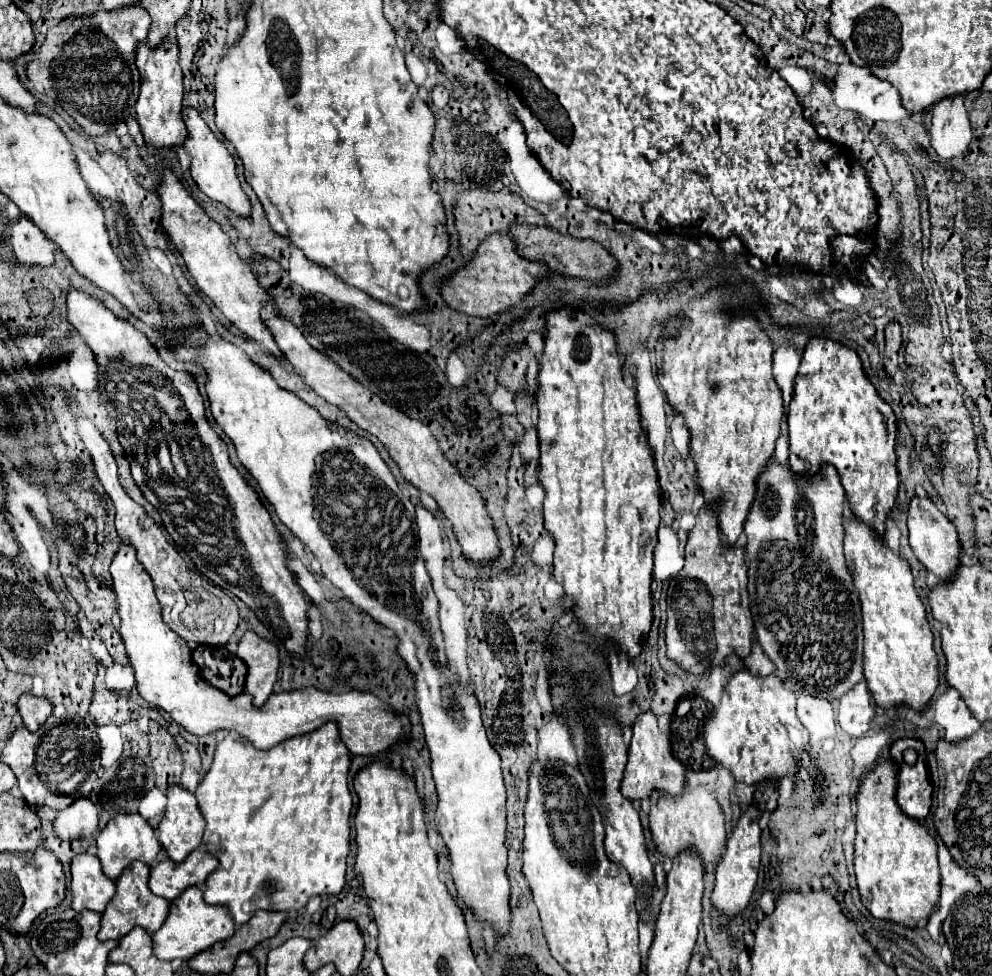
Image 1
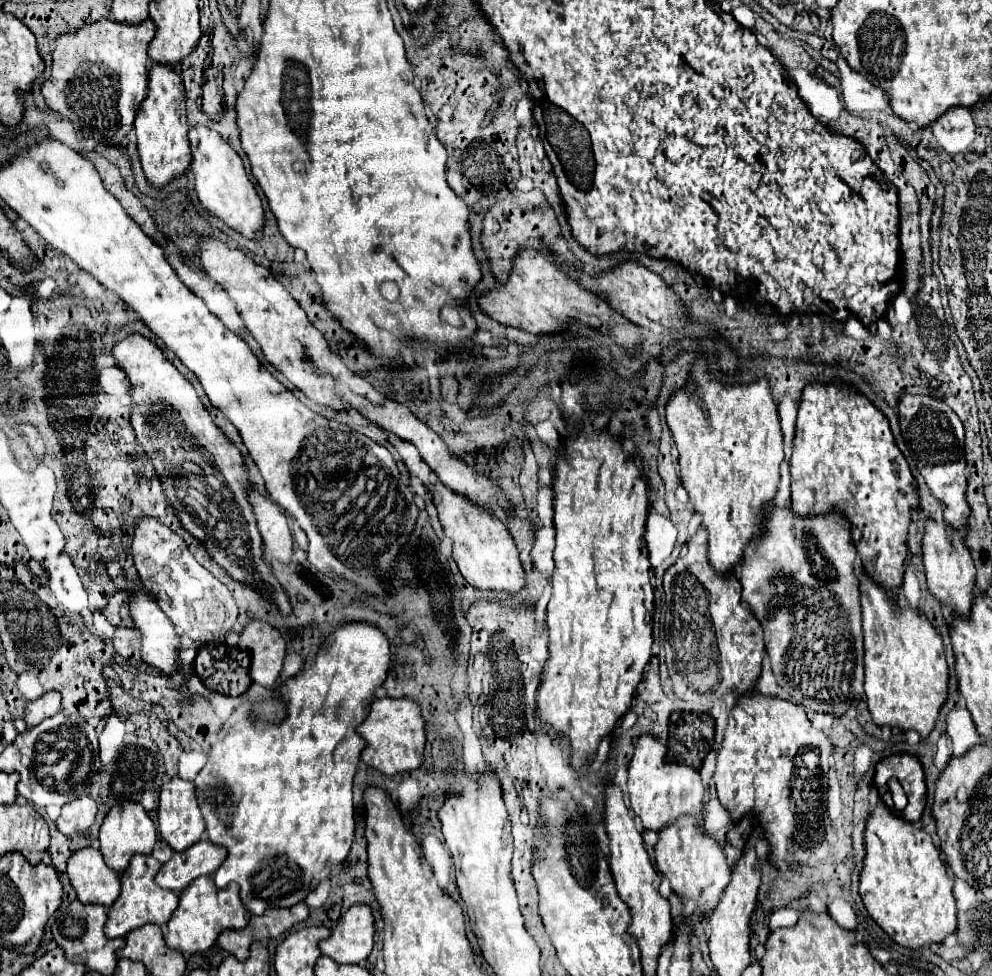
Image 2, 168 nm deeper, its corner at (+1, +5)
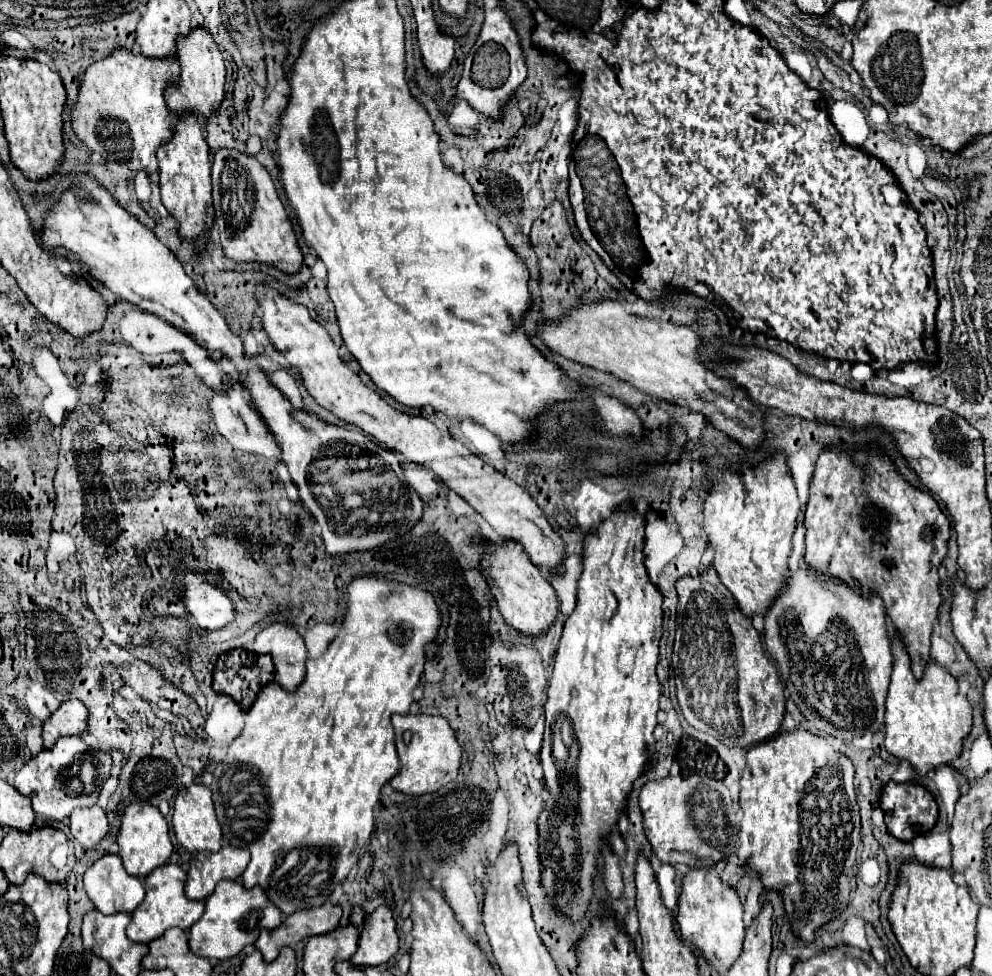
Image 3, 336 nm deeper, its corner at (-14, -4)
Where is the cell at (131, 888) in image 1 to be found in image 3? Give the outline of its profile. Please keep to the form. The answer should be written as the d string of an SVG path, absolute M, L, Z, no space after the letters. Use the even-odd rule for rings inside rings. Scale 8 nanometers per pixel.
M165 864L155 868L147 878L145 878L145 900L139 904L139 908L135 908L133 912L133 920L127 926L127 938L133 942L151 942L159 936L163 936L163 932L171 926L179 926L181 930L189 930L203 914L205 910L205 902L191 902L185 892L183 892L183 884L185 884L185 872L177 866L177 864Z

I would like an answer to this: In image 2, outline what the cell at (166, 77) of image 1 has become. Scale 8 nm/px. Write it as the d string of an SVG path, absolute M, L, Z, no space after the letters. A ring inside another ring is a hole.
M152 67L148 97L134 121L136 137L138 137L138 153L146 179L154 187L164 187L174 177L180 177L188 171L192 163L192 153L188 147L188 123L186 123L186 107L184 107L184 83L176 71L168 71L168 67Z

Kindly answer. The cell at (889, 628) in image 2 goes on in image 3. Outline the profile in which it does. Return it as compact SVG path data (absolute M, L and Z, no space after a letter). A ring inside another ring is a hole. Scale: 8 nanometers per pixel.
M899 632L891 638L891 654L893 674L885 702L885 748L893 756L909 760L919 774L927 774L939 764L951 764L961 752L971 728L971 704L967 696L959 694L957 680L935 660L925 664L923 678L917 680L911 672L911 658L899 640Z

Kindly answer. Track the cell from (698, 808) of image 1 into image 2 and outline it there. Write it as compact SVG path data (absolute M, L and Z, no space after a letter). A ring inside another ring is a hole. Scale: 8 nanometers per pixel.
M680 817L672 827L664 827L664 831L658 833L656 867L670 879L672 891L678 897L696 901L702 919L716 909L726 885L730 883L730 867L722 849L708 835L700 835L700 829L694 825L692 817Z

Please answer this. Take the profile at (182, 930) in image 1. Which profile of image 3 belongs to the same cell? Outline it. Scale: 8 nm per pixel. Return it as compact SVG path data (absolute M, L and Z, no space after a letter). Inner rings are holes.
M221 880L215 892L205 900L203 916L189 930L189 948L201 958L227 960L253 944L261 930L277 928L281 922L283 914L267 900L259 886L247 890L237 880Z

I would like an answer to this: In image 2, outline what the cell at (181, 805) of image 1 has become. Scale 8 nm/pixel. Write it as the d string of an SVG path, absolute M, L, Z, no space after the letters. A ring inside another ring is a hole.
M172 777L170 783L162 785L160 791L160 805L158 805L158 829L162 839L168 841L168 845L174 851L184 851L188 845L194 845L204 835L204 819L200 813L200 807L196 803L196 787L192 781L184 781L180 777Z

